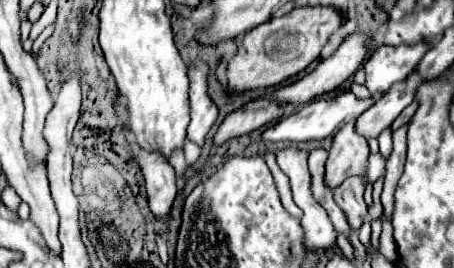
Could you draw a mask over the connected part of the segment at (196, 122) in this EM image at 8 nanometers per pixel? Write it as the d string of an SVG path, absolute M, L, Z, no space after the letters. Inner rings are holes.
M194 62L188 70L190 76L190 126L188 126L188 140L204 146L206 134L210 132L212 124L218 118L218 108L208 96L208 82L206 82L208 66L204 62Z

